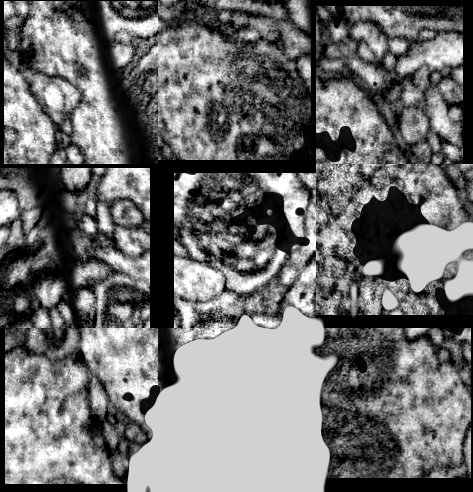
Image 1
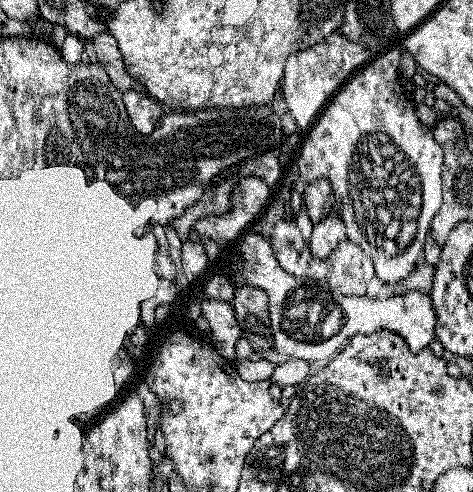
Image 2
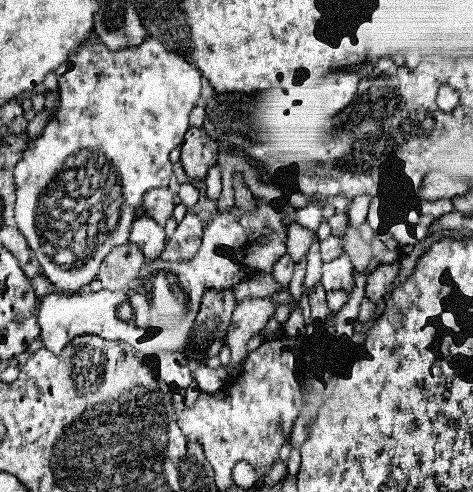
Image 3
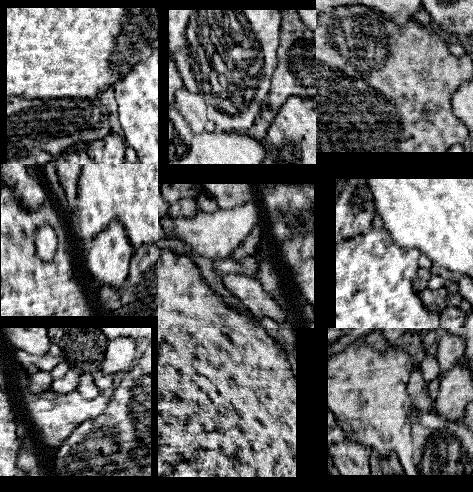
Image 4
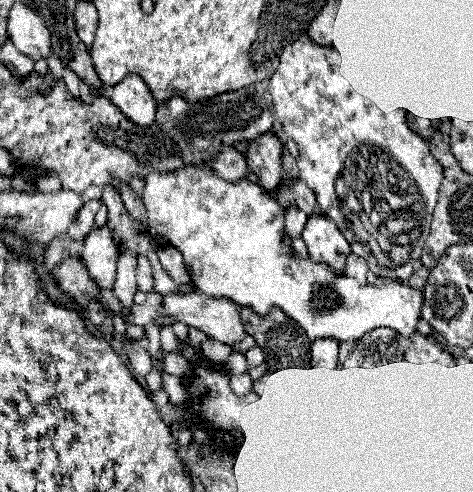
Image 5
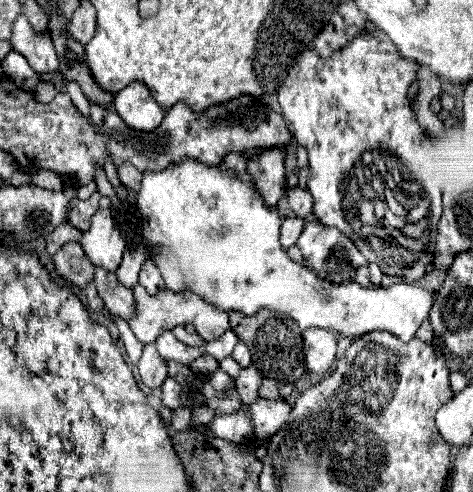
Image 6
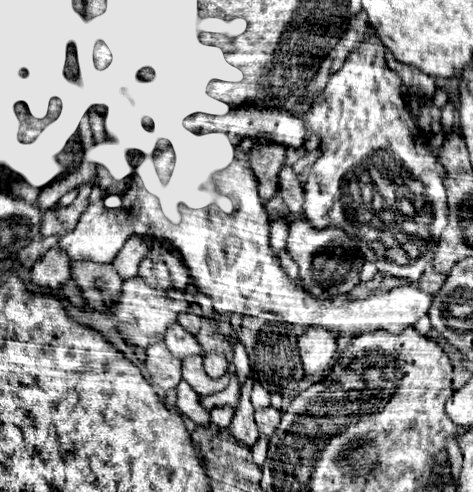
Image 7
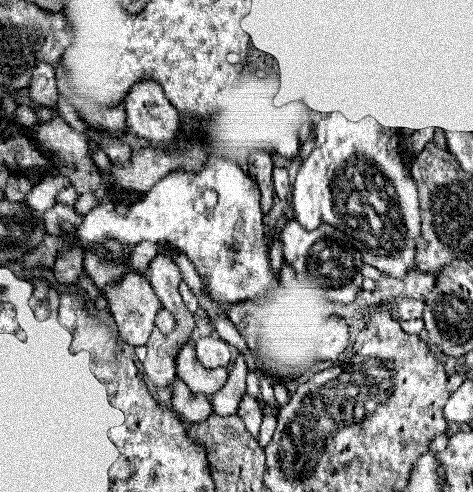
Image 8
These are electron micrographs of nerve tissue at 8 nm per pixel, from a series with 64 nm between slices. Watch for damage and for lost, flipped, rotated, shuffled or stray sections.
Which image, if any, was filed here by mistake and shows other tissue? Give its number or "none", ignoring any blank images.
none

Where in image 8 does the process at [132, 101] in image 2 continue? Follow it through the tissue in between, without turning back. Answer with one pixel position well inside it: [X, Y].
[150, 116]

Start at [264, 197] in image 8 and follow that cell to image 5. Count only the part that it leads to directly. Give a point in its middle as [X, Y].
[264, 154]

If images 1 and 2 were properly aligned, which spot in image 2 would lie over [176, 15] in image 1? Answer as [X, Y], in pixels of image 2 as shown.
[21, 20]

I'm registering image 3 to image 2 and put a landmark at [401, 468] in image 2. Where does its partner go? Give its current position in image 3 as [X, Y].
[61, 474]

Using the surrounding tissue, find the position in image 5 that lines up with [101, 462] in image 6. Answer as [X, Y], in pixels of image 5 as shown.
[107, 461]

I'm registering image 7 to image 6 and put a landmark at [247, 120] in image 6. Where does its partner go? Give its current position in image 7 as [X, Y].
[259, 115]

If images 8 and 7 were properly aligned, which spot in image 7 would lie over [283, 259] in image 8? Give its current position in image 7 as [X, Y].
[279, 258]

